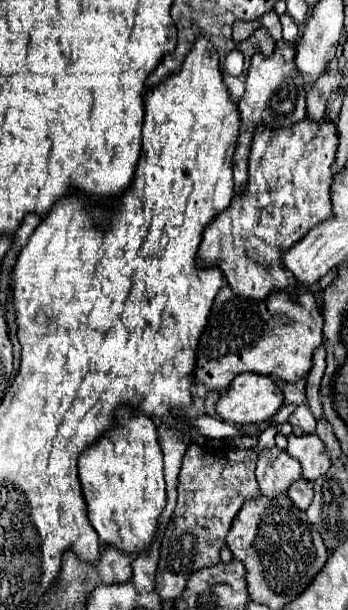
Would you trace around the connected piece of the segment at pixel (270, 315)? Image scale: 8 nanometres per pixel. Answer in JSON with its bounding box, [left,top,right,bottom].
[193,285,321,391]

